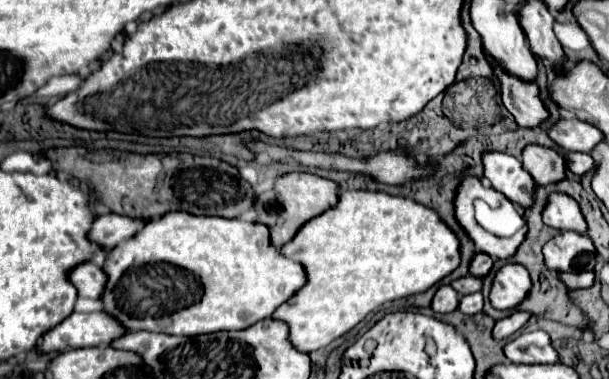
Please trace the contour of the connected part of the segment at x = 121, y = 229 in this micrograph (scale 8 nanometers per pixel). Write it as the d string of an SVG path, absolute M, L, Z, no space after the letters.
M99 207L97 219L93 221L93 227L89 229L89 239L93 239L103 251L113 249L117 243L133 237L143 225L145 225L145 219L115 215L109 209Z

